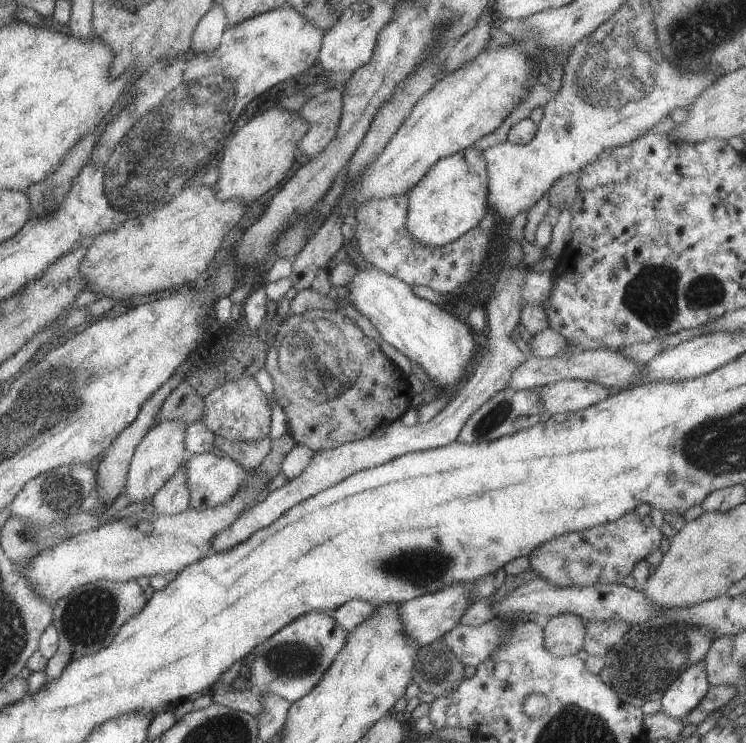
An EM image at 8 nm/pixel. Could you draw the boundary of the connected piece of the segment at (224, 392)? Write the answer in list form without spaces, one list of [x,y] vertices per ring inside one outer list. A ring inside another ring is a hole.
[[[250,376],[239,377],[224,382],[203,397],[204,409],[201,422],[213,431],[216,437],[225,440],[247,441],[261,440],[269,435],[270,406],[266,394],[259,388],[258,382]]]

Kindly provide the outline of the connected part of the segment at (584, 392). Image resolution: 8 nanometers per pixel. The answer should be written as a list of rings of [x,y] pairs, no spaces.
[[[561,379],[540,388],[542,410],[550,415],[575,412],[607,398],[610,387],[581,379]]]

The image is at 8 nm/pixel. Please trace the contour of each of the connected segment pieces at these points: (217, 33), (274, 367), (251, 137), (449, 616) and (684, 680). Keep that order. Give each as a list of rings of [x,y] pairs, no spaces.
[[[214,4],[197,22],[191,34],[190,49],[193,54],[211,52],[219,46],[226,27],[225,14],[219,4]]]
[[[313,309],[303,311],[300,315],[288,314],[287,318],[278,326],[274,339],[275,341],[266,350],[264,369],[271,377],[272,396],[287,417],[287,424],[290,428],[288,431],[296,445],[305,446],[305,448],[316,452],[319,450],[329,450],[344,443],[354,442],[372,435],[377,427],[385,426],[385,424],[389,424],[391,421],[399,419],[409,407],[412,407],[414,393],[411,392],[407,376],[401,375],[394,362],[383,354],[380,346],[374,340],[367,338],[361,332],[361,329],[355,324],[354,320],[351,320],[351,318],[341,314],[339,311]]]
[[[277,105],[251,118],[241,128],[235,128],[233,137],[214,163],[219,168],[218,178],[214,182],[216,197],[222,201],[240,198],[246,205],[259,199],[267,190],[279,184],[294,160],[299,159],[297,142],[305,136],[307,129],[307,122],[297,113],[287,112]]]
[[[463,582],[463,584],[451,584],[442,590],[432,594],[425,594],[397,605],[399,610],[399,620],[401,620],[401,630],[411,642],[415,644],[427,645],[435,640],[441,639],[449,630],[460,625],[460,619],[468,611],[471,605],[471,590],[475,586],[473,582]]]
[[[703,661],[685,668],[660,699],[660,711],[679,719],[689,714],[703,699],[710,686]]]

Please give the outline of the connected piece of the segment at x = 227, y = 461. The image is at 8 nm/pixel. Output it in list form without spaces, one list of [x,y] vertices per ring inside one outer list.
[[[212,452],[202,454],[187,453],[184,462],[181,464],[185,468],[185,484],[189,490],[189,509],[207,510],[217,504],[225,504],[233,498],[233,494],[245,484],[247,471],[235,460],[231,458],[217,458]]]

